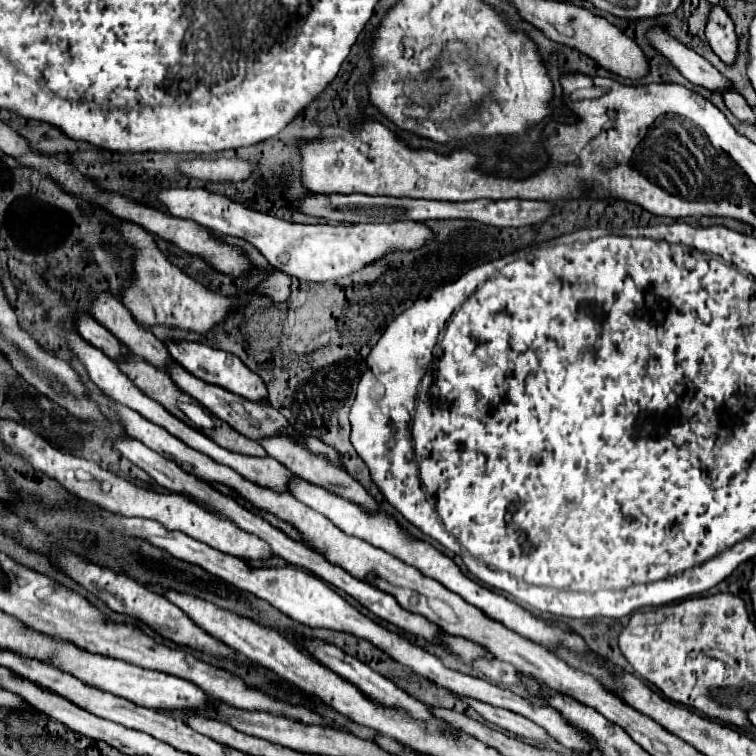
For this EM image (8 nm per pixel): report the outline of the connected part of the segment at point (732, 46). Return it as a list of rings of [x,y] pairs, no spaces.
[[[712,6],[710,12],[710,20],[706,26],[706,38],[712,46],[712,50],[726,62],[726,64],[734,64],[738,58],[738,36],[734,32],[734,24],[730,20],[730,16],[720,8],[720,6]]]

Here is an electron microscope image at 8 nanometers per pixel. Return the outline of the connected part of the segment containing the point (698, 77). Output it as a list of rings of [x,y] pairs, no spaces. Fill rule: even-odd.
[[[650,28],[648,32],[650,42],[696,86],[702,86],[706,90],[724,94],[724,90],[734,90],[732,80],[728,80],[724,74],[720,74],[708,60],[700,58],[698,54],[692,54],[686,46],[680,46],[676,40],[668,38],[662,28]]]

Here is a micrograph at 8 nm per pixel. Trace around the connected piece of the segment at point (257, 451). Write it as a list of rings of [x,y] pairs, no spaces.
[[[216,416],[212,418],[216,422],[216,430],[204,430],[198,428],[204,436],[208,436],[210,440],[214,440],[218,446],[230,450],[230,452],[238,452],[238,454],[248,454],[248,456],[266,456],[266,450],[258,444],[252,442],[250,438],[244,438],[242,434],[236,434],[236,430],[232,430],[228,424],[216,420]]]

